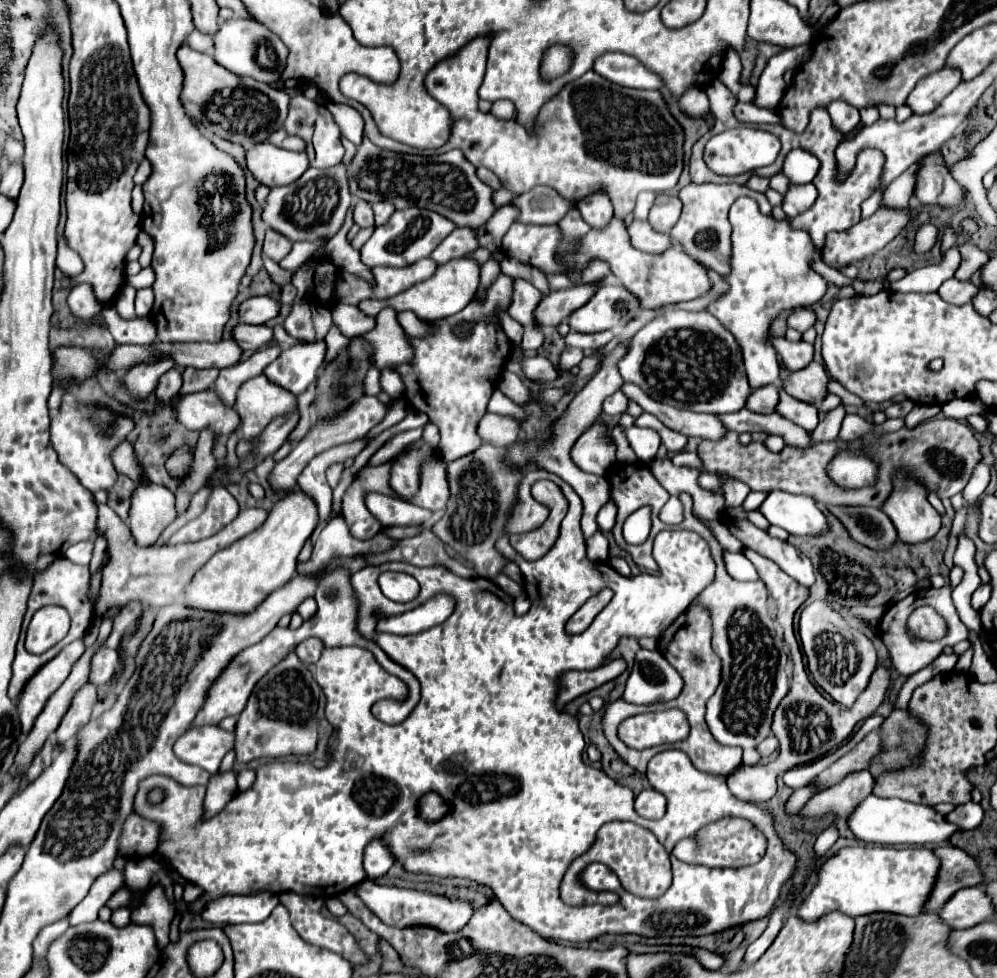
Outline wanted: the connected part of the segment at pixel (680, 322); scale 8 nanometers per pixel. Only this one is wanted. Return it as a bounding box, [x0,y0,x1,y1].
[618,310,750,414]

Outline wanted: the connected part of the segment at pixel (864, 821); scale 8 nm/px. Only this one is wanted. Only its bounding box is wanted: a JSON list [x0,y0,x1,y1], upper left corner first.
[848,794,960,846]

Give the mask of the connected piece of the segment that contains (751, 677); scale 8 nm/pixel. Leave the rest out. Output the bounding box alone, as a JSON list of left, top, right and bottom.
[680,494,788,766]

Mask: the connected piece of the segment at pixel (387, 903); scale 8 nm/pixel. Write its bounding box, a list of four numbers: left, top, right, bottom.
[358,880,474,932]

